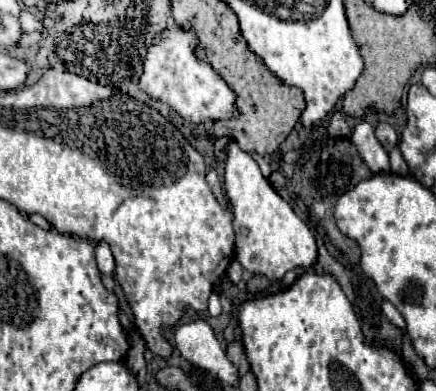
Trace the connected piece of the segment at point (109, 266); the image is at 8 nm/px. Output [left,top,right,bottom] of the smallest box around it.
[95,242,115,276]

